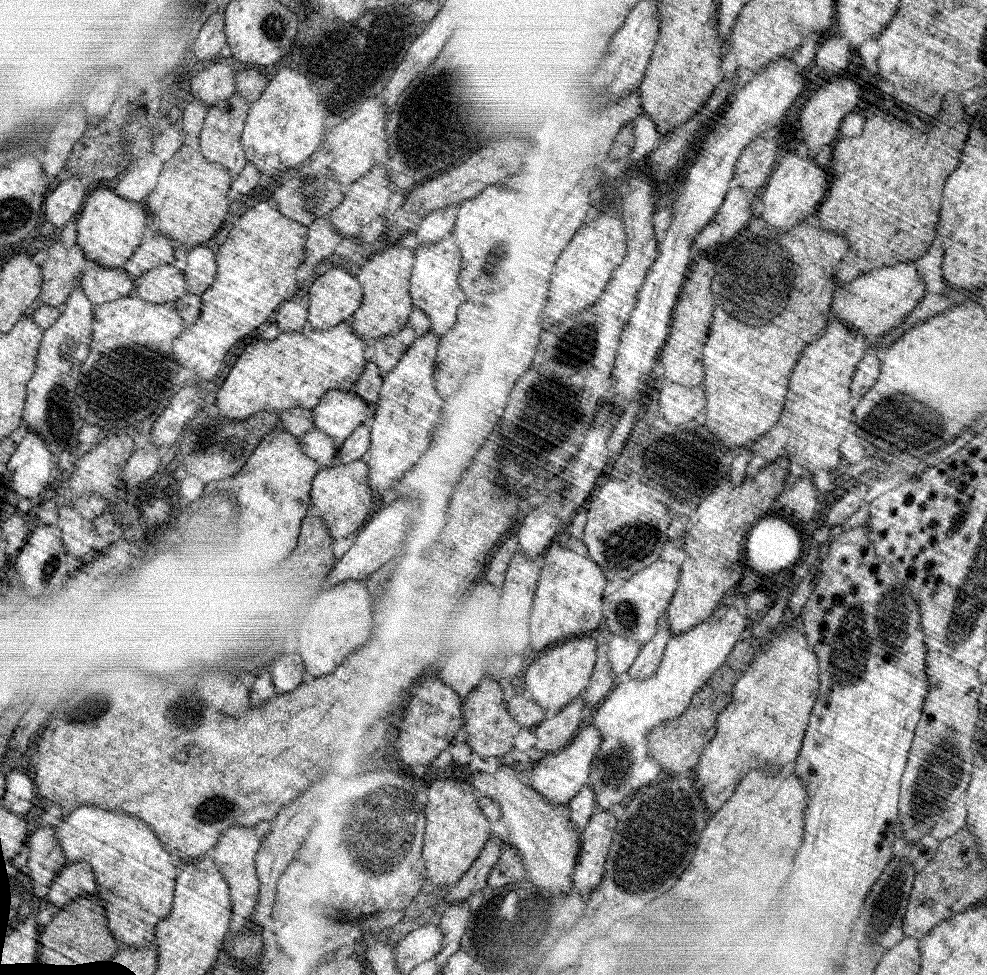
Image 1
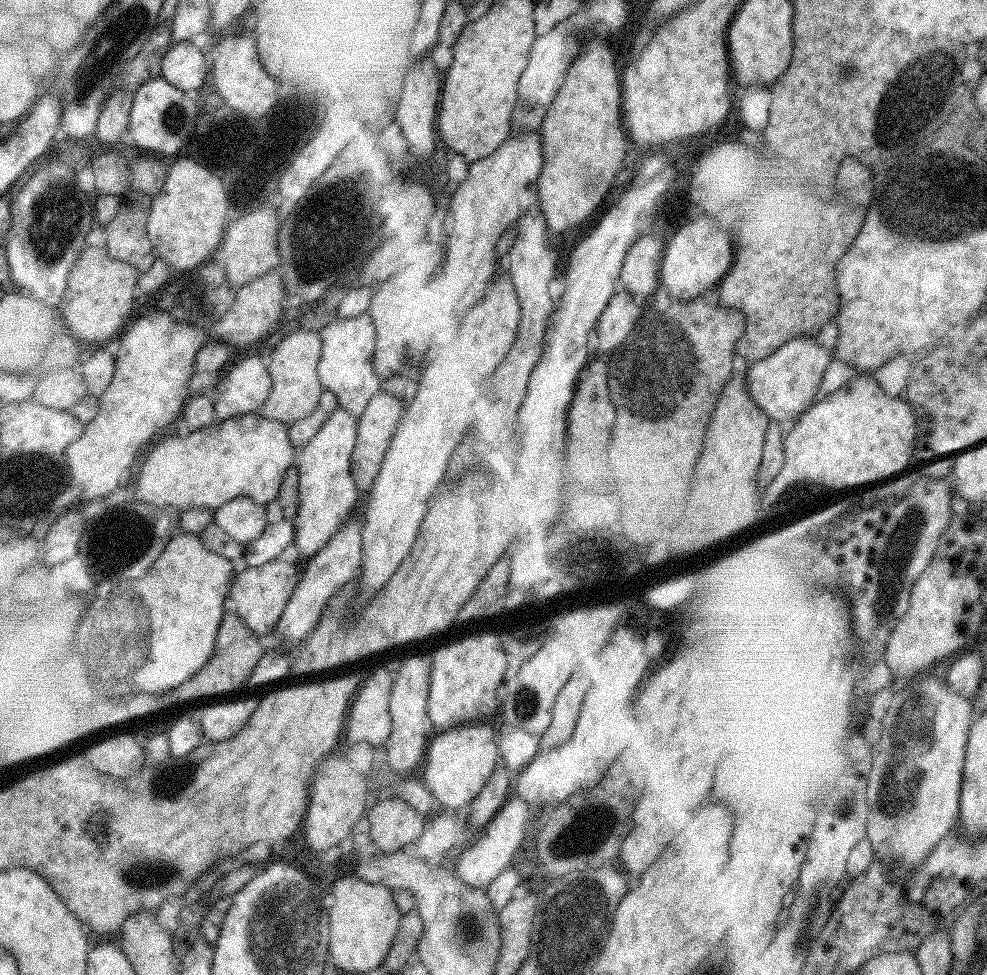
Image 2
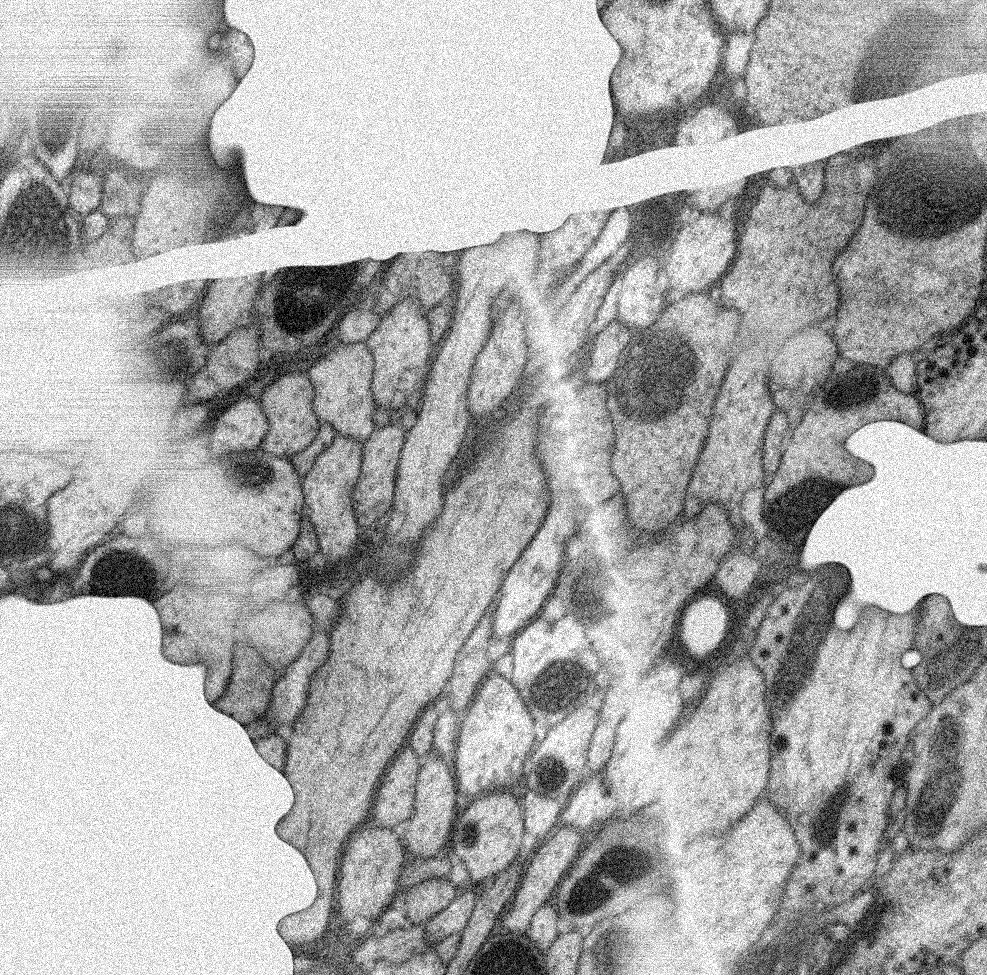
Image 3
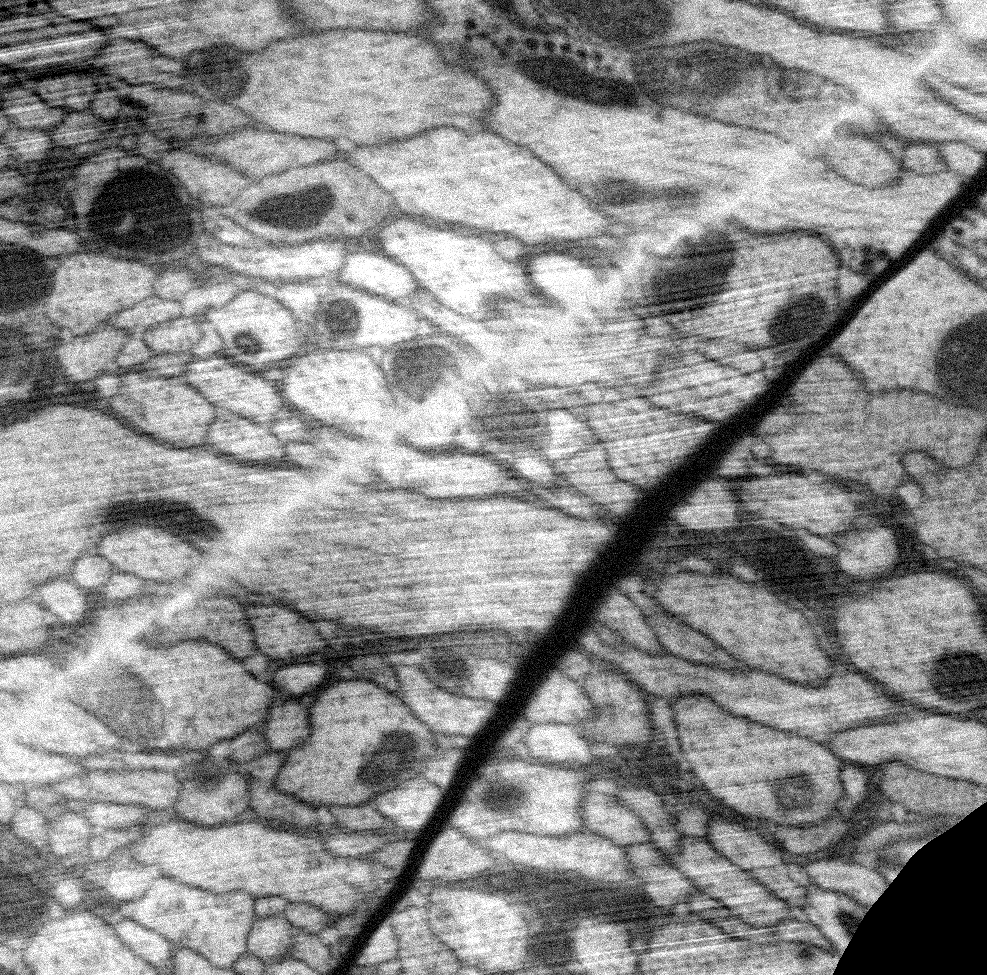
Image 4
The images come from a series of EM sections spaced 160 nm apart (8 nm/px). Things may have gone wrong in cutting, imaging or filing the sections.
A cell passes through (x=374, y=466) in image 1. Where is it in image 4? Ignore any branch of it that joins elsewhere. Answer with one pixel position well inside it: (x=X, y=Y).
(x=447, y=712)

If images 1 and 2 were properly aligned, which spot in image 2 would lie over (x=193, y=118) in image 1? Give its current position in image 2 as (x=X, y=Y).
(x=101, y=217)

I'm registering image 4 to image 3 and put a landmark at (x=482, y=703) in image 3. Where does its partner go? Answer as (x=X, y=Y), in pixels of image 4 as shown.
(x=369, y=425)

